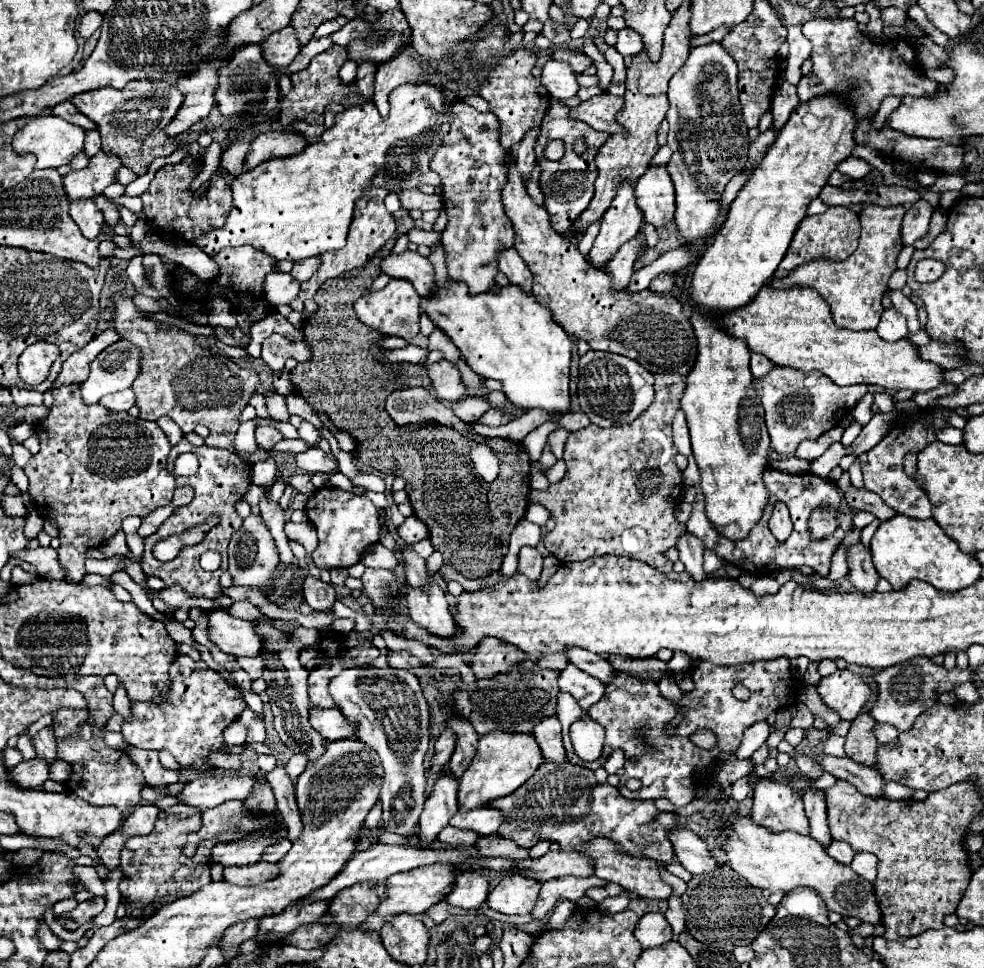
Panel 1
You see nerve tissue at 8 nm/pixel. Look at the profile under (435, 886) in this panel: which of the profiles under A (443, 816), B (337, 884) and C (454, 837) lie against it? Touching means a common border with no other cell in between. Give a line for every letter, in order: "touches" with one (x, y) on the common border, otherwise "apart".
A: apart
B: touches (423, 865)
C: apart

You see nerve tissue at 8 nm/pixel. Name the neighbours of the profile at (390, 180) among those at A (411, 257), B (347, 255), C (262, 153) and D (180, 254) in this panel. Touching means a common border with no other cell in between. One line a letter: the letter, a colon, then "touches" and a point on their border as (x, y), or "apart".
A: apart
B: touches (347, 233)
C: touches (277, 157)
D: touches (202, 250)

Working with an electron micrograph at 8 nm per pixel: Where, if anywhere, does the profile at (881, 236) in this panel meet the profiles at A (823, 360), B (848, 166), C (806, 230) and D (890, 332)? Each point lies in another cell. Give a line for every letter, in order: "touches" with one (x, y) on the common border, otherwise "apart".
A: touches (825, 302)
B: apart
C: touches (827, 258)
D: touches (879, 319)

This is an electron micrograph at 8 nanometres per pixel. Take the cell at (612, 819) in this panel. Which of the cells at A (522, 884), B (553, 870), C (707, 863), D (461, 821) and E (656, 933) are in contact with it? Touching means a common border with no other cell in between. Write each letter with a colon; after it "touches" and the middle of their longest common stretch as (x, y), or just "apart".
A: apart
B: touches (571, 850)
C: touches (671, 843)
D: touches (500, 813)
E: apart

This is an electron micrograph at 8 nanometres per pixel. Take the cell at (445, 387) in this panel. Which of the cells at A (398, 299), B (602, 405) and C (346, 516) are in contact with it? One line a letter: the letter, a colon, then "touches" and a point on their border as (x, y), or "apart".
A: apart
B: apart
C: apart

